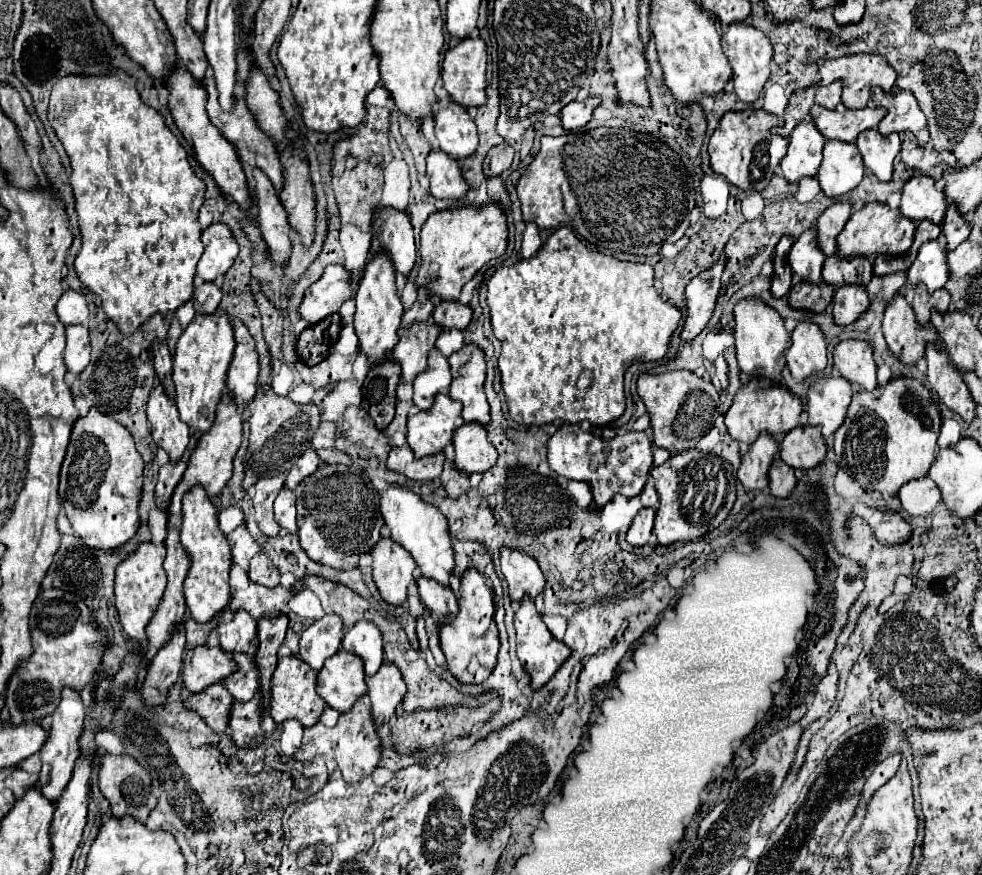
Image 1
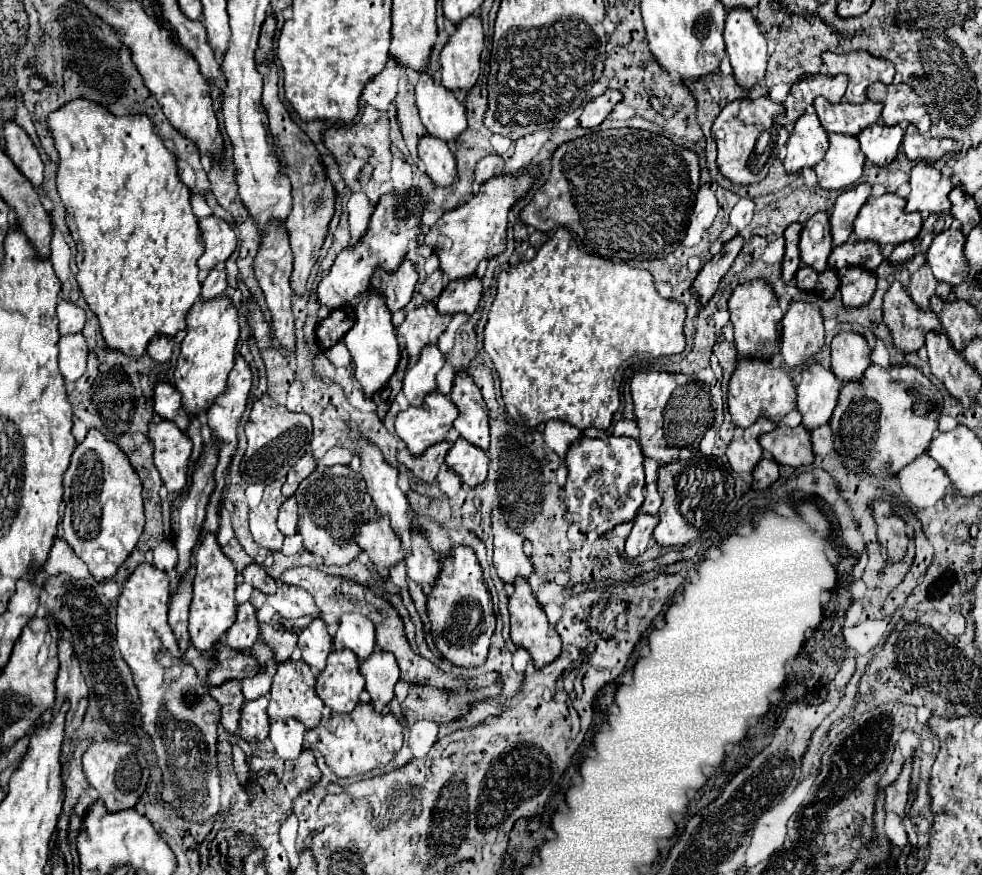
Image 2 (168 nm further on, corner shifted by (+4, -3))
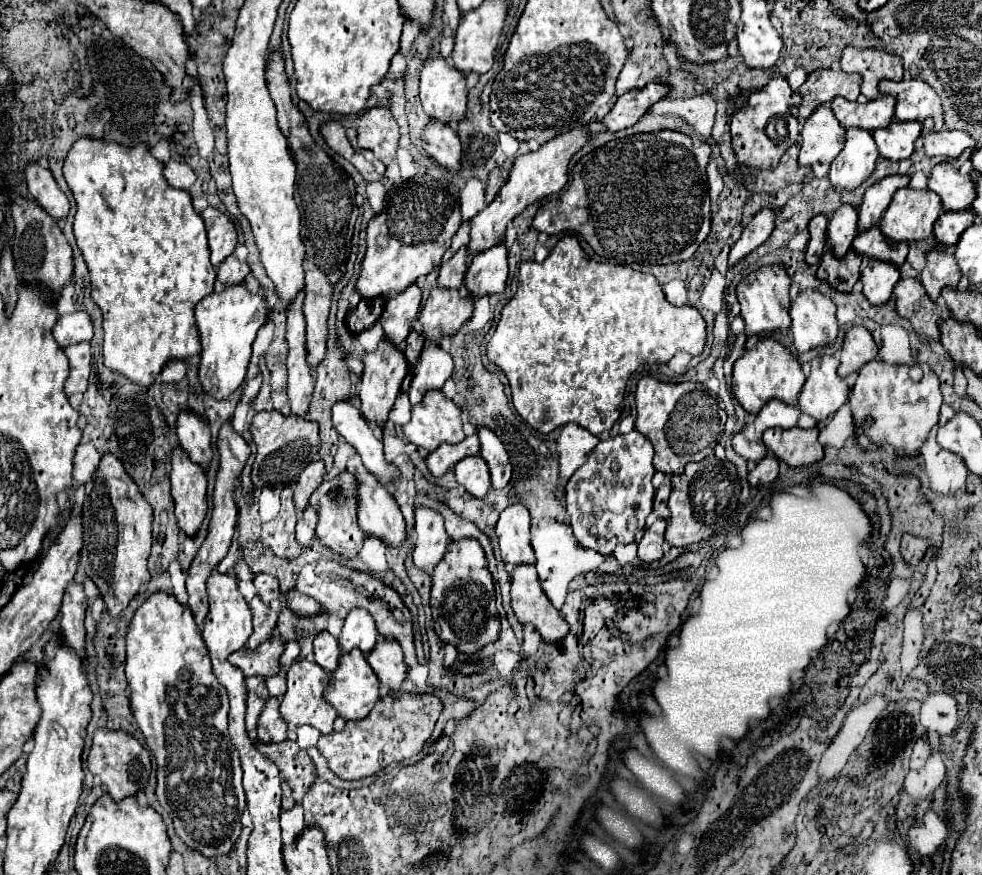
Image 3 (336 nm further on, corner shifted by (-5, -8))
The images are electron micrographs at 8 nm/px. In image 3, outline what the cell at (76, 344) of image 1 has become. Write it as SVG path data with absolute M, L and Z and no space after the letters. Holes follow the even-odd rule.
M83 342L83 344L71 344L63 350L69 358L69 376L65 380L65 394L71 396L77 392L85 392L91 372L91 346Z

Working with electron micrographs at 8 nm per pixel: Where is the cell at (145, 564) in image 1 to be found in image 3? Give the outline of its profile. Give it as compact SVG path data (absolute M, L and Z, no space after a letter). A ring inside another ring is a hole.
M157 592L135 612L127 632L125 674L131 688L133 716L157 762L157 798L169 812L177 836L187 844L187 848L205 858L229 854L241 832L239 820L245 810L245 792L241 786L243 772L239 754L227 732L227 690L211 672L209 650L191 610L181 606L175 596ZM199 722L205 722L205 728L199 728Z

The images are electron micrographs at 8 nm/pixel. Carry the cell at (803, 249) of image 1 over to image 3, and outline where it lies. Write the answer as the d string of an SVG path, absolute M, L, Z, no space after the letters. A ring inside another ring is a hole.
M843 204L831 216L827 228L827 240L829 248L835 250L835 254L847 254L847 250L851 248L851 242L857 236L857 220L859 220L859 210L851 204Z

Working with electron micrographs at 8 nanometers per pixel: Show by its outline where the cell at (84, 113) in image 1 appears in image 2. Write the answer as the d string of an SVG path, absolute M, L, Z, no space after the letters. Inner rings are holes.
M74 99L74 101L68 101L66 105L62 105L60 109L56 109L54 113L50 113L46 117L46 125L50 129L56 151L60 155L56 187L58 187L58 195L60 195L64 207L66 207L66 223L68 223L70 235L72 235L72 239L76 243L76 249L78 249L78 253L76 253L76 263L78 263L76 281L78 281L78 287L80 287L86 303L90 305L90 309L100 319L100 329L102 329L106 345L126 353L128 357L140 357L146 351L146 345L154 335L176 335L180 329L186 329L186 323L184 323L186 313L200 295L200 281L198 281L196 261L204 251L204 243L202 243L202 237L200 237L198 221L196 221L196 217L192 213L192 205L190 205L192 191L182 183L182 179L178 175L176 155L162 145L162 139L156 135L156 129L154 129L152 121L146 115L116 117L104 105L98 105L98 103L88 101L88 99Z

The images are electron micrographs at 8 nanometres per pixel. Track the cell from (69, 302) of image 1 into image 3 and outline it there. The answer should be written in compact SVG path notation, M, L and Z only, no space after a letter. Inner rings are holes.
M73 312L61 316L53 326L53 336L59 346L89 342L93 338L93 324L87 312Z

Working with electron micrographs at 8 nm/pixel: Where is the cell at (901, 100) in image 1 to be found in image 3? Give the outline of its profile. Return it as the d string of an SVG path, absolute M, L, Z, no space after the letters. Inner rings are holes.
M881 80L879 90L883 94L895 96L895 118L897 120L919 120L923 122L927 116L935 118L935 130L943 126L943 106L937 92L923 80Z

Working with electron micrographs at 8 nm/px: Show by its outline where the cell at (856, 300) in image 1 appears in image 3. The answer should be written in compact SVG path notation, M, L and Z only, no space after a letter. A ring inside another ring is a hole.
M869 258L861 270L863 294L871 304L885 304L891 298L893 286L899 282L899 278L899 266Z

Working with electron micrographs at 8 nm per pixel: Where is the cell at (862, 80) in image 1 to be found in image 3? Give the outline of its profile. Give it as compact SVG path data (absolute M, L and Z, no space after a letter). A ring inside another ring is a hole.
M847 46L841 56L843 72L857 72L863 76L861 94L867 100L875 100L879 96L877 84L883 78L899 82L903 78L903 62L899 56L879 50L879 48L855 48Z

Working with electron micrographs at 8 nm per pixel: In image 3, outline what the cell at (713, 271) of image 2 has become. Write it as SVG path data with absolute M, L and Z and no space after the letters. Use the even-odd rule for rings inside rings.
M765 208L765 210L759 210L751 218L751 222L743 228L743 234L737 240L737 244L731 248L729 266L745 258L749 252L753 252L757 246L761 246L771 236L775 228L775 216L777 216L777 208Z

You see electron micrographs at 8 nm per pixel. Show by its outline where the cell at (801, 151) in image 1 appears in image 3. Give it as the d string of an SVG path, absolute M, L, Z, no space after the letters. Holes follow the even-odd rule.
M821 104L807 118L801 136L801 166L811 166L815 162L829 164L843 150L845 144L845 128L833 118L833 110L829 108L829 104Z

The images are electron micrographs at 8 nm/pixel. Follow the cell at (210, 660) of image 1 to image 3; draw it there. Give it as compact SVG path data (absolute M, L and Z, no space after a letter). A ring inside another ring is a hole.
M269 638L267 642L259 644L255 650L241 648L229 656L229 662L243 670L249 676L273 676L279 672L279 658L285 650L283 638Z

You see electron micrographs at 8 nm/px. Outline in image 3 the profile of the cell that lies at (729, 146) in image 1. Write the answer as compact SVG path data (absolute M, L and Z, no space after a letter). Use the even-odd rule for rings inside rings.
M775 74L761 90L755 90L749 96L747 106L743 106L731 118L733 148L741 164L747 164L751 168L773 168L779 162L783 152L797 142L799 122L789 112L789 108L799 102L801 102L801 96L789 88L787 78L783 74Z

